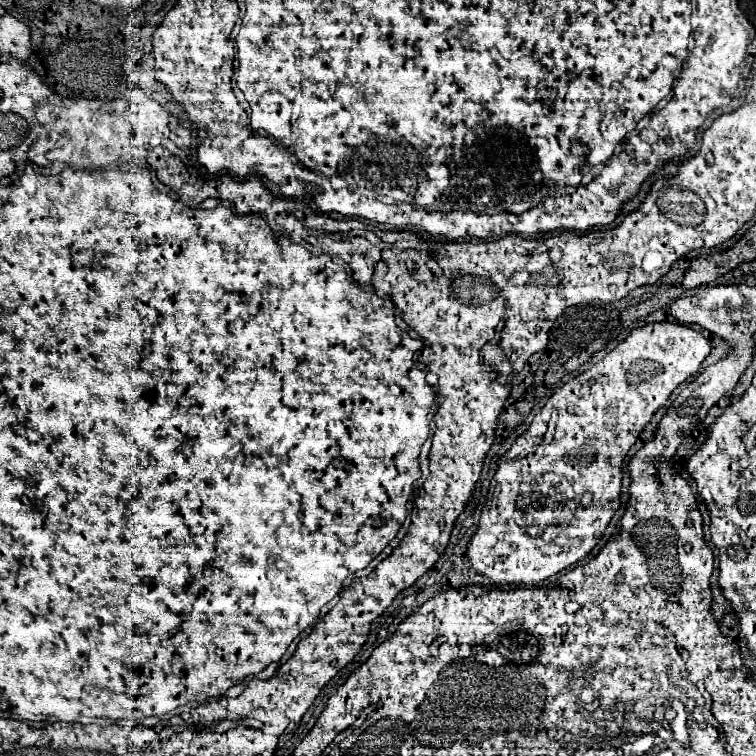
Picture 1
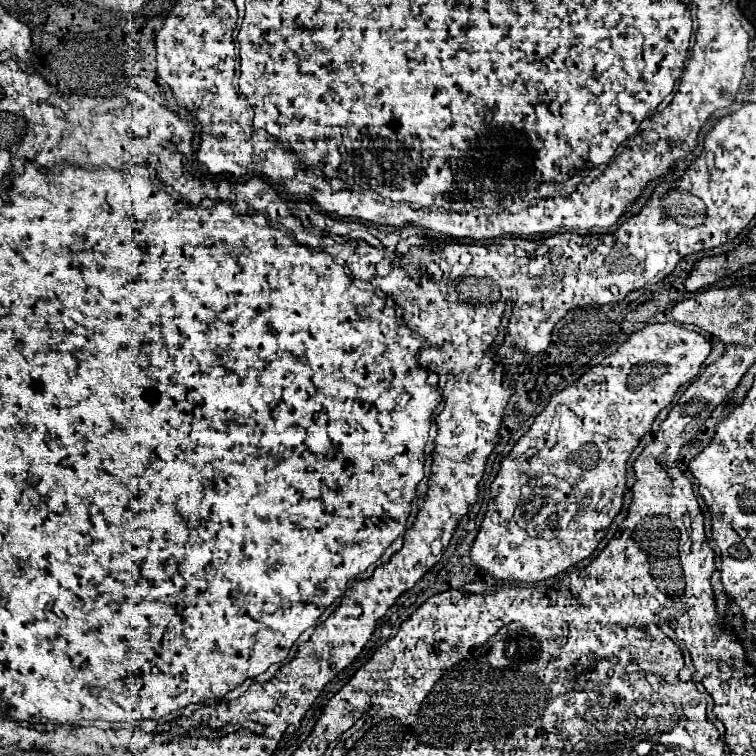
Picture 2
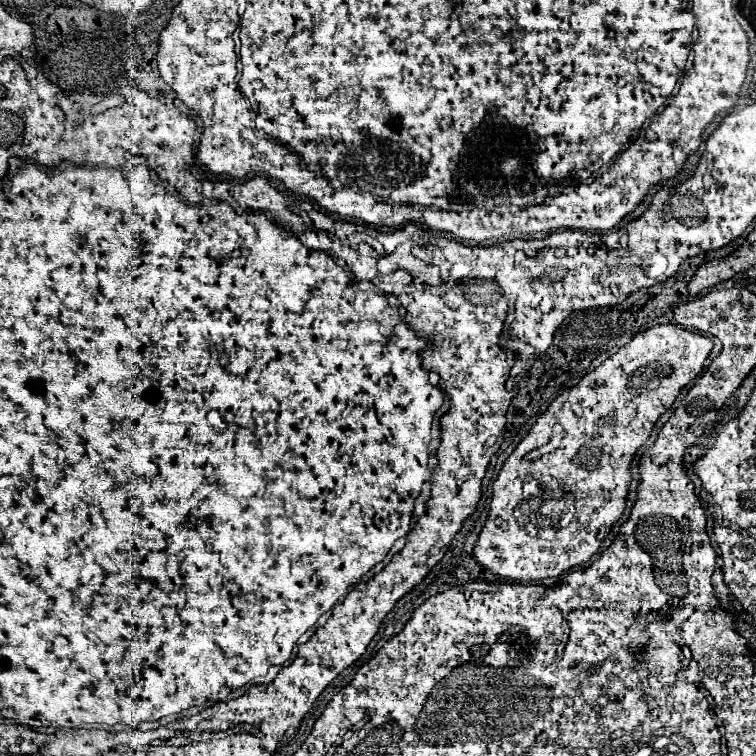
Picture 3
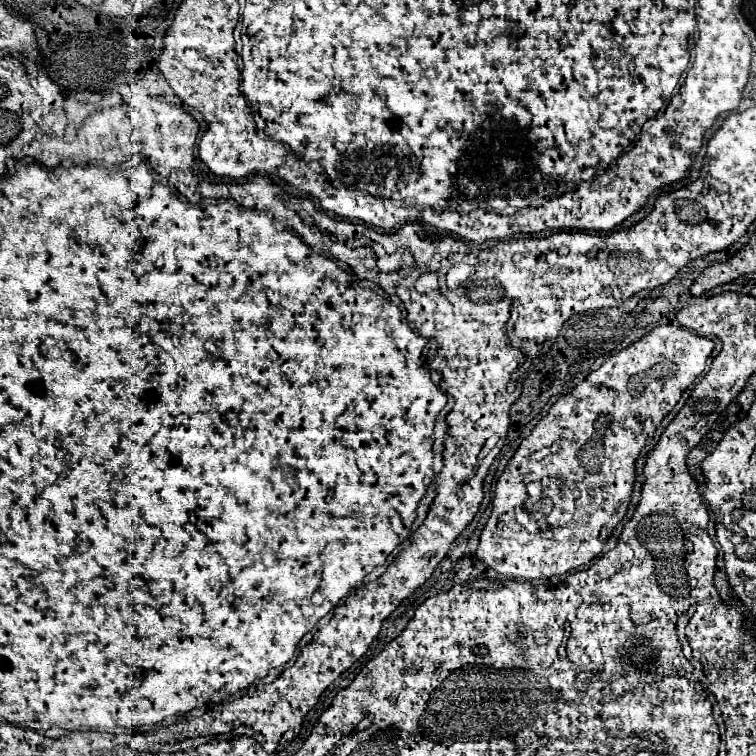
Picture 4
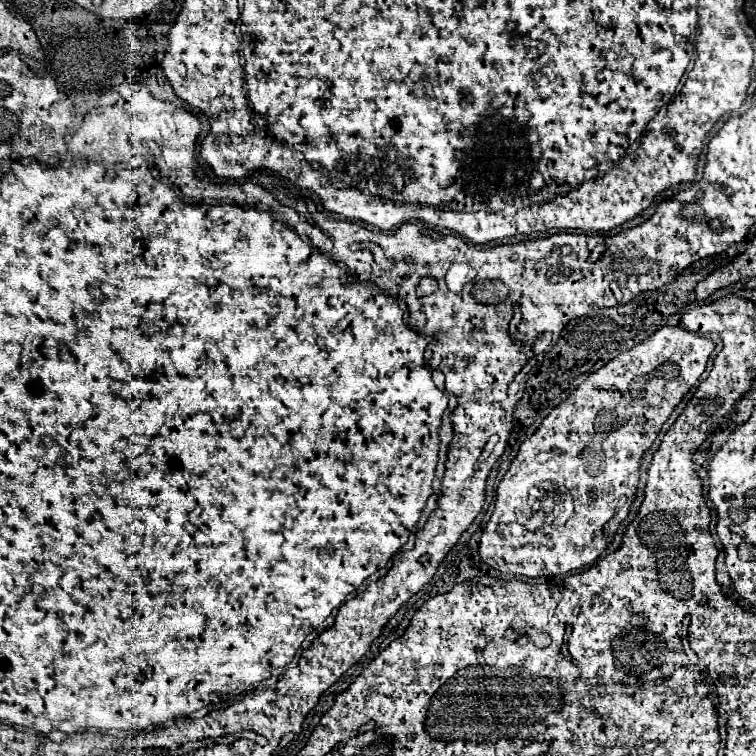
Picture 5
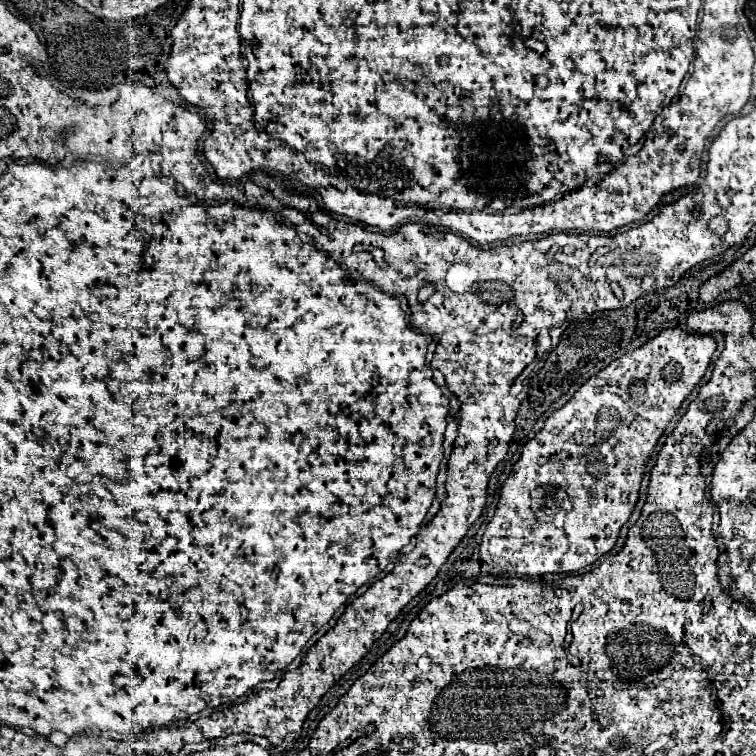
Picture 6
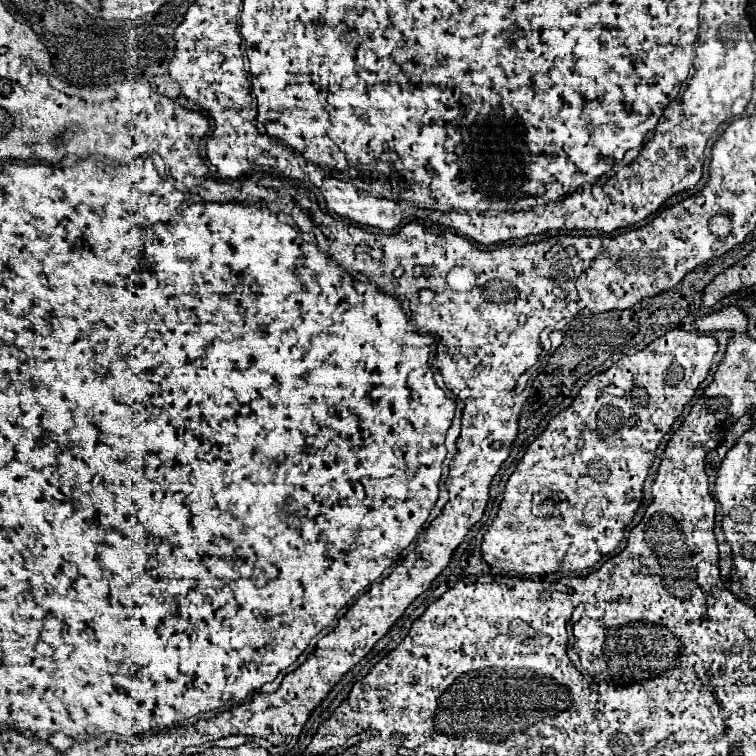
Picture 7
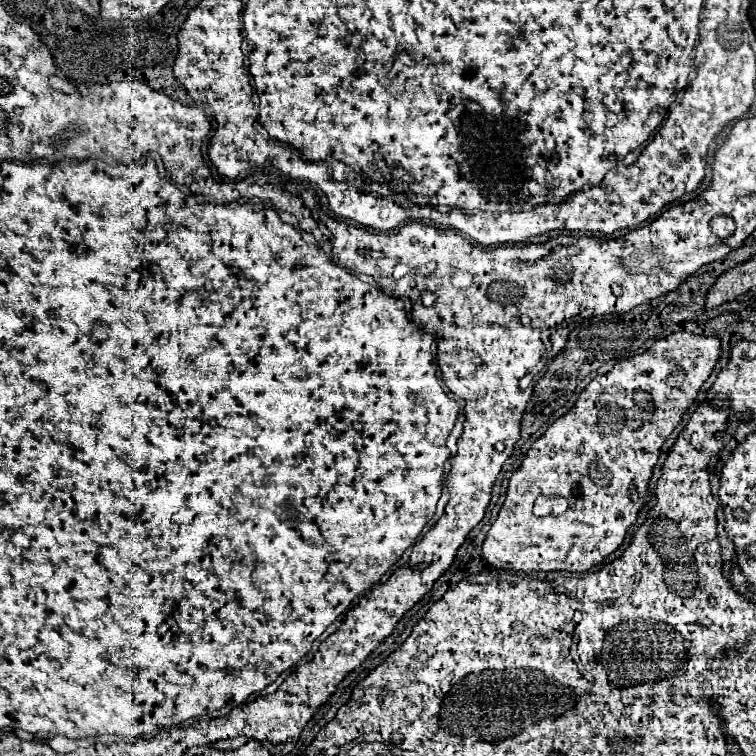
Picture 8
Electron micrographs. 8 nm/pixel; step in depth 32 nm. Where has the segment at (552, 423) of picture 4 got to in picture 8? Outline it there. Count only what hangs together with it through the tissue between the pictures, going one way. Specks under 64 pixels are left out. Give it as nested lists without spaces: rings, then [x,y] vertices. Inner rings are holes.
[[[674,332],[670,338],[654,342],[648,352],[616,364],[606,376],[594,378],[580,394],[576,406],[534,442],[524,458],[526,462],[510,478],[504,506],[482,546],[484,558],[496,568],[514,568],[532,576],[554,570],[588,572],[614,554],[638,520],[640,510],[650,502],[648,482],[662,444],[694,404],[720,356],[718,336]]]

